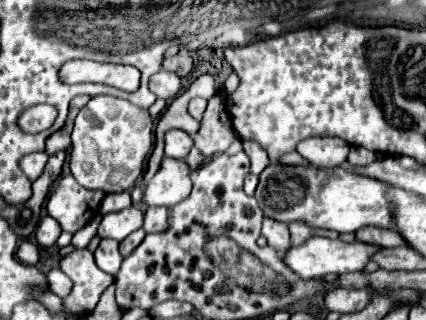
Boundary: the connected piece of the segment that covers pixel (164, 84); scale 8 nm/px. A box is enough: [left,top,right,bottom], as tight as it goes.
[150,71,180,99]

